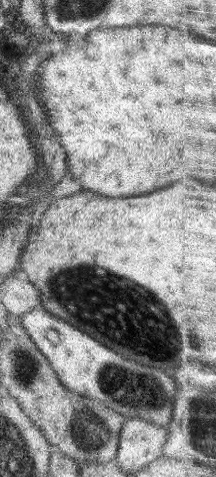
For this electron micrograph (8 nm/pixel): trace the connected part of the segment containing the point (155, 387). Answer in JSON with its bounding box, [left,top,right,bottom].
[18,305,176,426]

